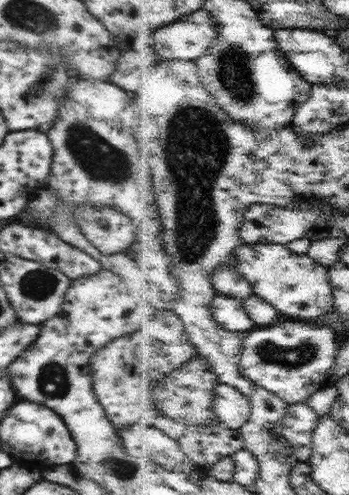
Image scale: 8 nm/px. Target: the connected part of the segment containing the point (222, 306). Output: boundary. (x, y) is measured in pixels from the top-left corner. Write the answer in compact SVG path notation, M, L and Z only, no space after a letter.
M219 294L214 300L212 310L214 310L214 318L224 328L231 331L239 331L246 335L257 327L248 310L246 310L243 300Z

